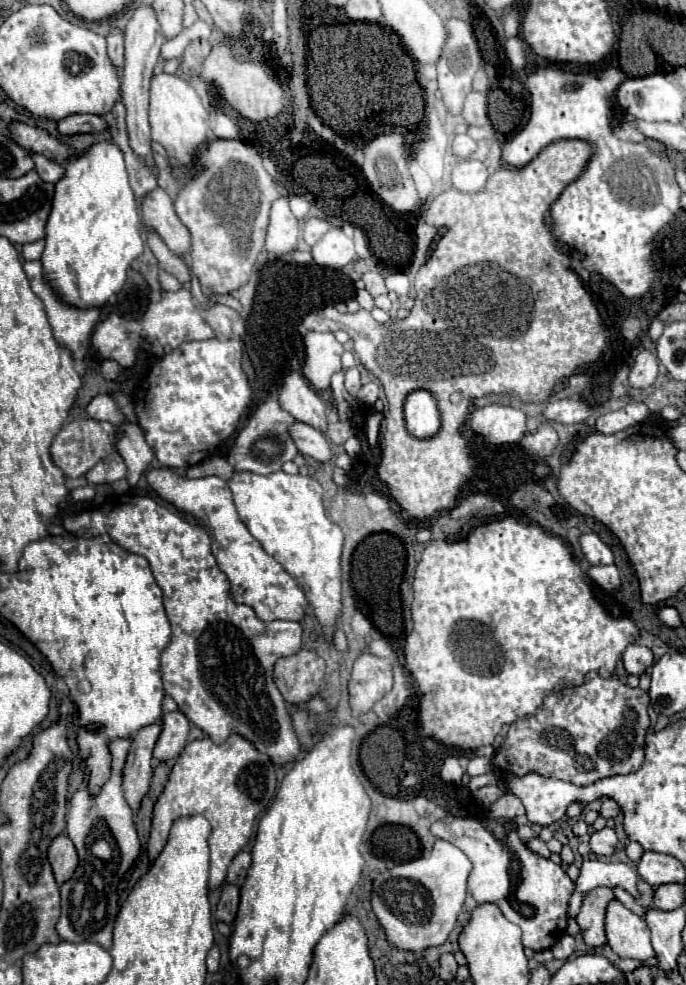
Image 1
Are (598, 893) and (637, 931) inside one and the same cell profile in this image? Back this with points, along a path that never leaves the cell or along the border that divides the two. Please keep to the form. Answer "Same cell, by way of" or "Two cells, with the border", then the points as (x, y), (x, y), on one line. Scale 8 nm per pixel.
Two cells, with the border (606, 946), (607, 937), (605, 930), (605, 920), (607, 908), (609, 902), (611, 902), (611, 900), (616, 899)

